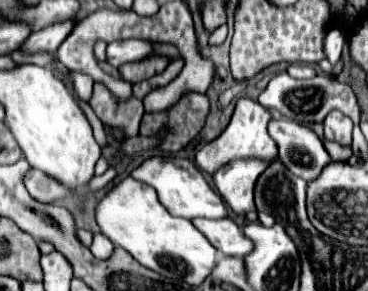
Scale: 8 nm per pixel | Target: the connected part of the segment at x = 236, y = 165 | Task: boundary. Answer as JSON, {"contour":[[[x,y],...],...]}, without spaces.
{"contour":[[[234,159],[230,161],[228,165],[222,165],[216,173],[214,173],[214,183],[218,187],[218,193],[222,195],[222,199],[228,203],[228,207],[234,211],[234,213],[248,213],[248,211],[254,211],[254,183],[256,179],[260,177],[260,173],[270,167],[274,161],[278,159],[272,159],[272,161],[262,161],[262,159]]]}

